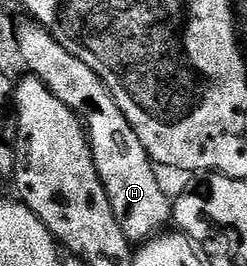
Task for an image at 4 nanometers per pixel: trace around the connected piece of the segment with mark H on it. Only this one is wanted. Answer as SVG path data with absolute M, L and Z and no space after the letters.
M25 21L18 27L18 55L26 62L29 74L39 79L57 99L64 101L68 109L78 114L84 121L86 138L90 141L92 157L96 165L96 173L100 173L100 181L104 185L104 193L108 193L108 205L112 205L112 213L116 217L116 225L124 233L131 244L141 245L158 235L171 222L171 196L166 196L162 183L158 180L156 164L150 158L148 149L144 149L144 141L136 137L136 129L128 125L128 117L116 105L112 93L102 79L84 61L72 57L64 45L60 45L49 31L45 31L38 23Z

